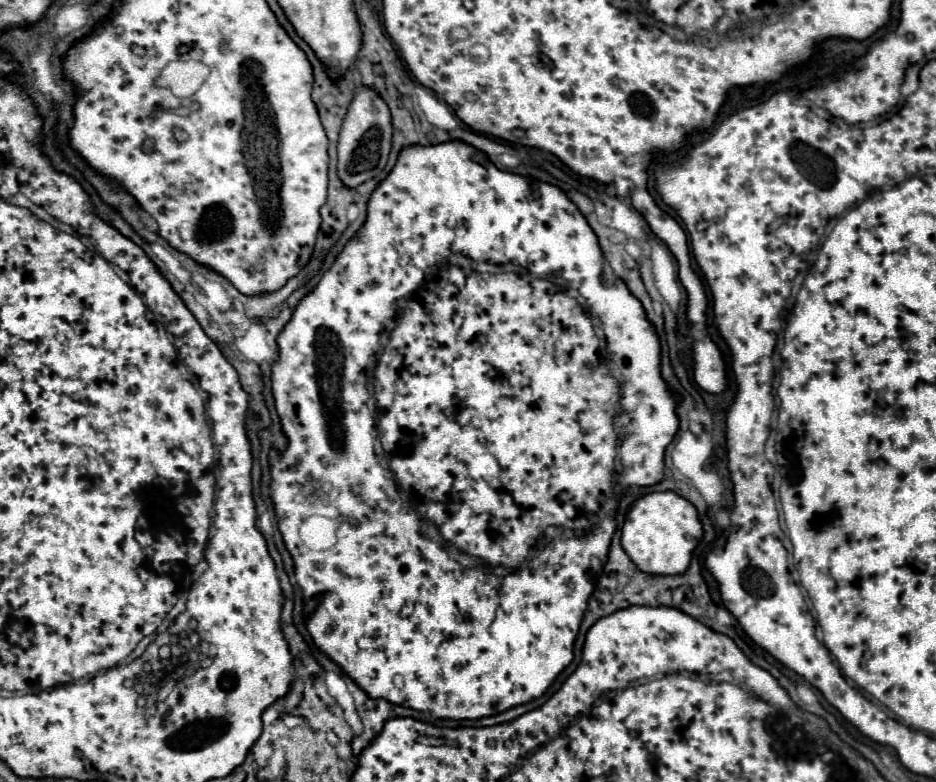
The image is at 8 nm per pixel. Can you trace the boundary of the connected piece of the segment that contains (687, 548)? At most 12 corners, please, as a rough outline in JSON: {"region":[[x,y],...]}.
{"region":[[679,494],[631,504],[621,546],[641,572],[683,574],[703,528]]}

